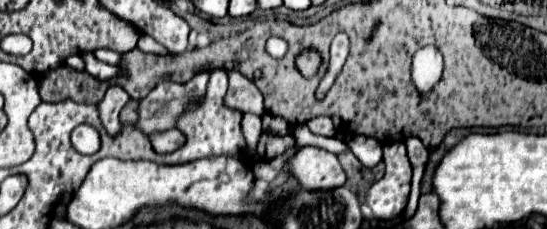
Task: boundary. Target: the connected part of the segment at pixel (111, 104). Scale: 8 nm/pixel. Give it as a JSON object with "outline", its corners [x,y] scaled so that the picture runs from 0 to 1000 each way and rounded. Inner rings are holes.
{"outline":[[[203,371],[179,459],[183,520],[201,590],[212,590],[219,572],[218,498],[236,432],[238,424],[227,389],[216,371]]]}

